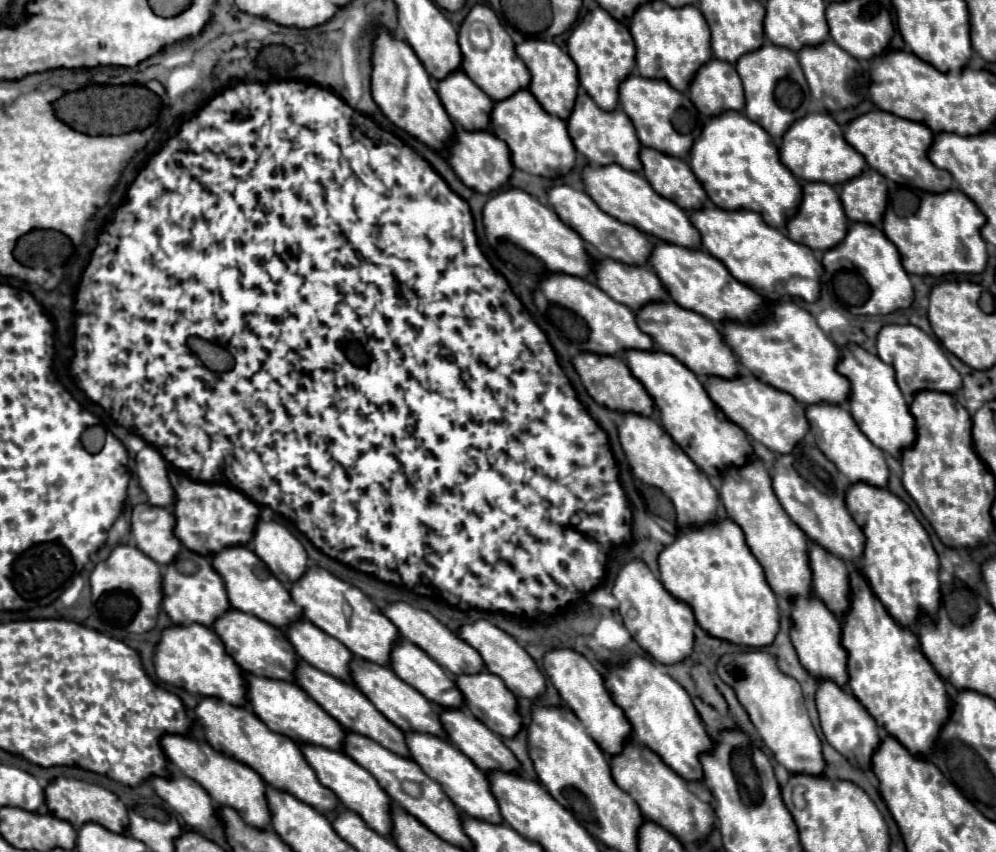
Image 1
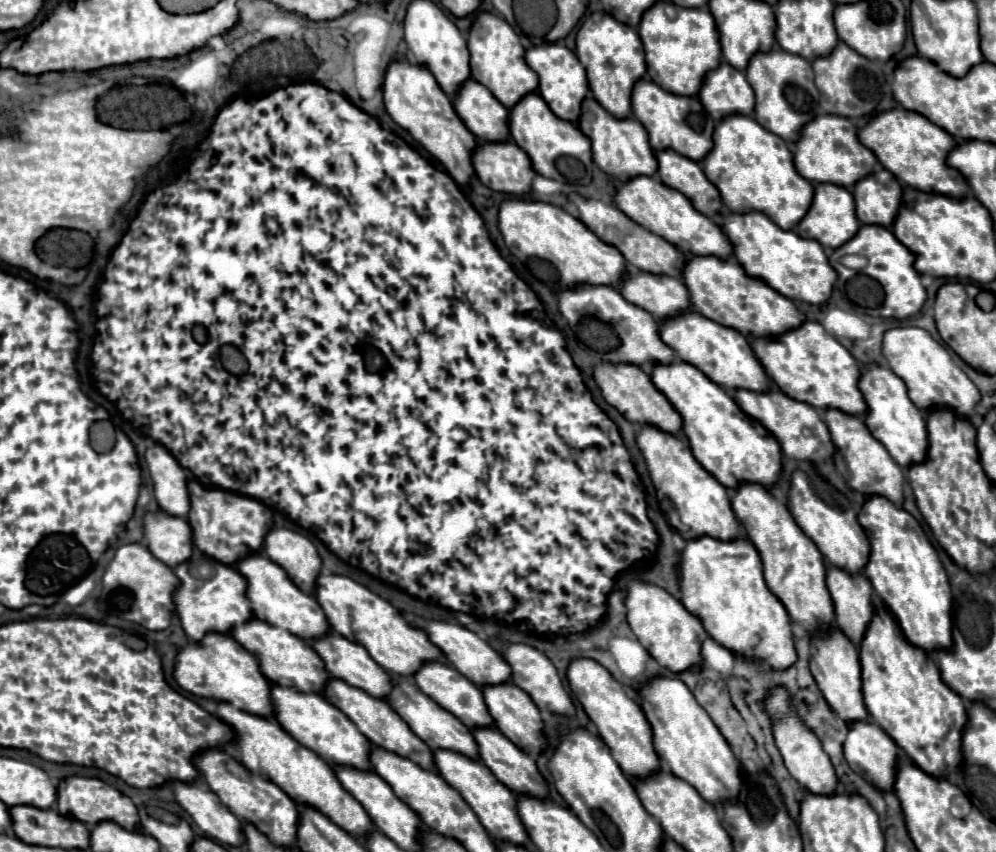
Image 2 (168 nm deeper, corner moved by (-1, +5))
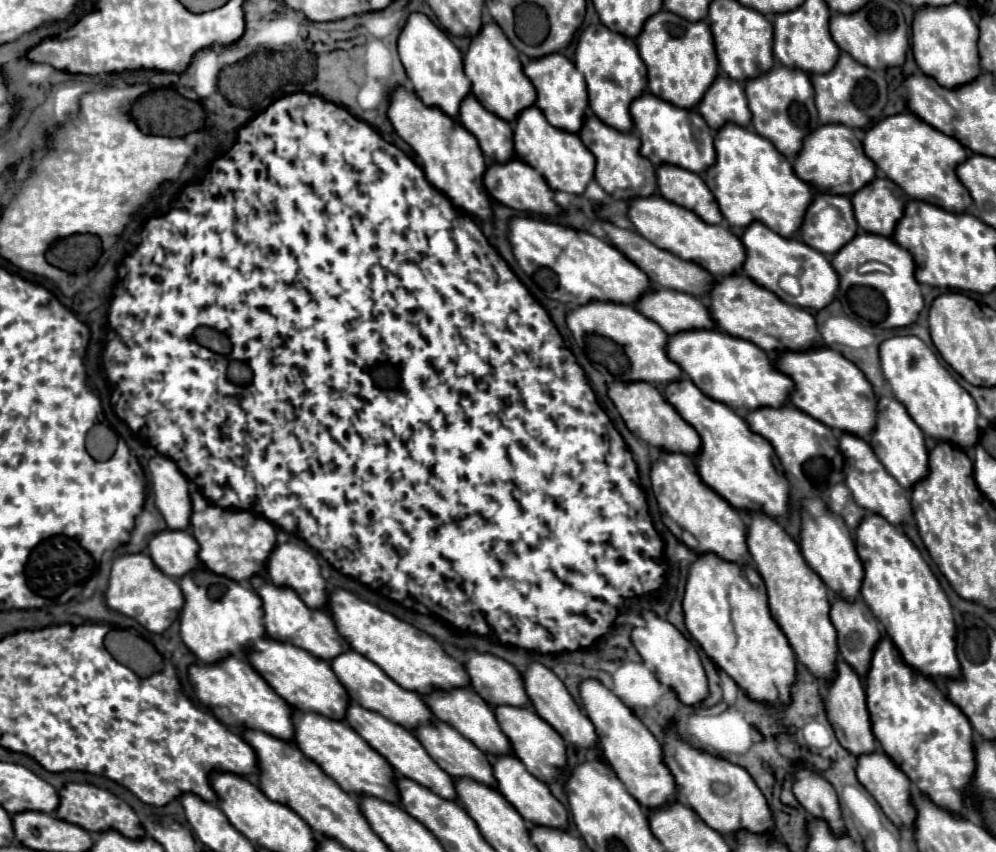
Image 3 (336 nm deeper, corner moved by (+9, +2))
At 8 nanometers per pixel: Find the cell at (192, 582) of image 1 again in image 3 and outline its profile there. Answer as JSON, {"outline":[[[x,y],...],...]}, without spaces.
{"outline":[[[204,567],[186,573],[178,583],[186,599],[180,611],[180,637],[202,663],[244,653],[252,641],[266,637],[264,621],[260,621],[260,597],[246,583],[214,575]]]}

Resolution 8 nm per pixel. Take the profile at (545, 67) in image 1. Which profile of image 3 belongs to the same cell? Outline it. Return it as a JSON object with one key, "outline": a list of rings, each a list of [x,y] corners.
{"outline":[[[550,53],[540,59],[530,59],[530,63],[524,65],[524,73],[536,87],[536,107],[546,115],[548,123],[568,133],[578,133],[580,121],[584,119],[584,111],[588,107],[588,93],[584,77],[574,63],[570,63],[562,53]]]}

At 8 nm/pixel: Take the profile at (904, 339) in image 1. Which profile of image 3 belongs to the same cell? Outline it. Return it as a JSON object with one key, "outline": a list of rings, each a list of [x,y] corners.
{"outline":[[[898,335],[880,343],[880,363],[894,397],[906,407],[914,423],[932,439],[948,441],[960,449],[976,445],[980,433],[976,419],[978,409],[970,393],[940,365],[936,353],[916,335]]]}

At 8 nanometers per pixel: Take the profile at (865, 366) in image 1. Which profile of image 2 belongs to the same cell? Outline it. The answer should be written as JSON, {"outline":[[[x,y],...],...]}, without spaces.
{"outline":[[[872,364],[866,366],[860,378],[860,392],[868,404],[868,412],[864,416],[864,424],[872,432],[872,436],[884,444],[890,456],[902,466],[910,468],[912,464],[920,464],[926,460],[928,450],[928,434],[926,434],[926,420],[924,412],[920,412],[906,394],[906,384],[888,368]]]}

